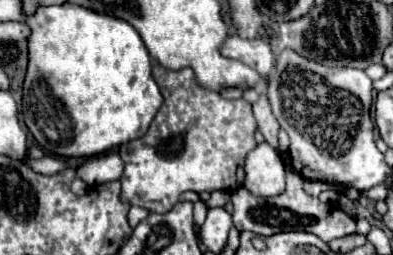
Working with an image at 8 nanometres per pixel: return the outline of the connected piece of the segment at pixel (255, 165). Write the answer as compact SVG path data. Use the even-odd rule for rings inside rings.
M267 142L247 154L245 172L245 188L253 196L279 196L285 190L285 166Z

